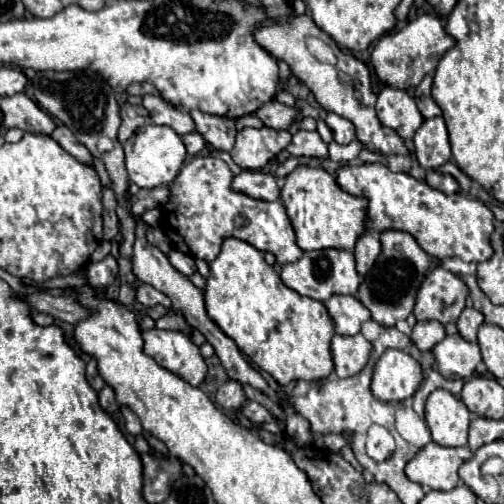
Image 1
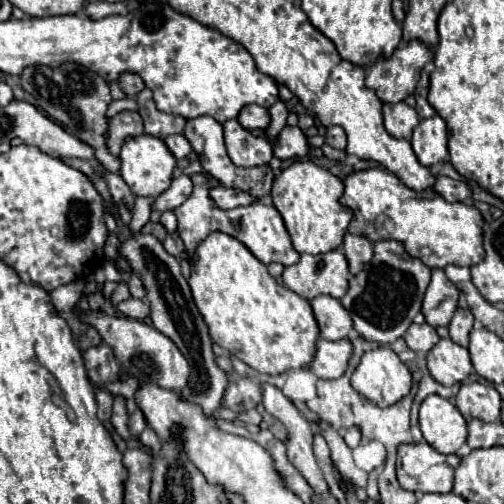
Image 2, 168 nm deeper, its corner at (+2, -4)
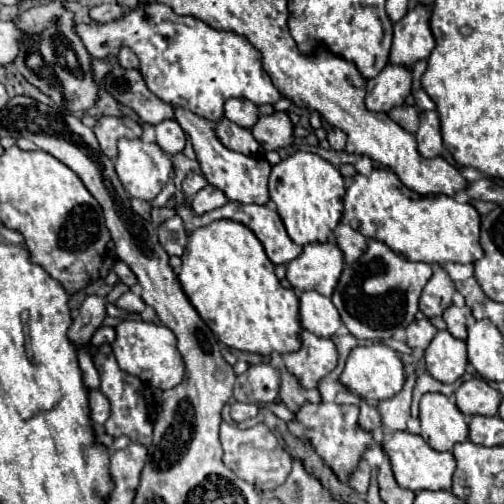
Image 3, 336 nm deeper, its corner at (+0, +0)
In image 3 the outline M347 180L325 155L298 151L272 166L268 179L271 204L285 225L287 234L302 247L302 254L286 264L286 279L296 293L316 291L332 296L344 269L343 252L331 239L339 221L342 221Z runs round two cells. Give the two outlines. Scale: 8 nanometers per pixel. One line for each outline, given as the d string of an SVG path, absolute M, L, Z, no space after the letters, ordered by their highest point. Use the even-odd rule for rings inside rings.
M298 151L272 166L268 179L268 192L271 204L276 207L289 238L303 247L305 244L324 243L331 240L333 230L339 221L342 221L347 184L338 167L329 162L325 155Z
M331 239L324 243L309 243L302 254L286 264L286 279L296 293L316 291L332 296L344 269L343 252Z

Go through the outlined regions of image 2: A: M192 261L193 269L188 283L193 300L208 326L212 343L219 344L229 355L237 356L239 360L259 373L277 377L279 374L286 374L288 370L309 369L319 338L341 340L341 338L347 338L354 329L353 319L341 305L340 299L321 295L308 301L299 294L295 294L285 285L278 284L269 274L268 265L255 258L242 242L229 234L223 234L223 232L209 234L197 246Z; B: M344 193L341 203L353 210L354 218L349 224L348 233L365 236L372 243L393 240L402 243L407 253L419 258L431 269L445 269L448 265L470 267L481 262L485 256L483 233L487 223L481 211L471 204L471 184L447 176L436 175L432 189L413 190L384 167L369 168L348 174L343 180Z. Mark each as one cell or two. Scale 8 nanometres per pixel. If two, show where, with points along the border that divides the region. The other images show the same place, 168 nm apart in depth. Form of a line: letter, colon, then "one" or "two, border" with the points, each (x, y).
A: two, border (310, 301), (310, 308), (316, 319), (320, 337)
B: two, border (431, 189), (448, 201), (468, 202)

